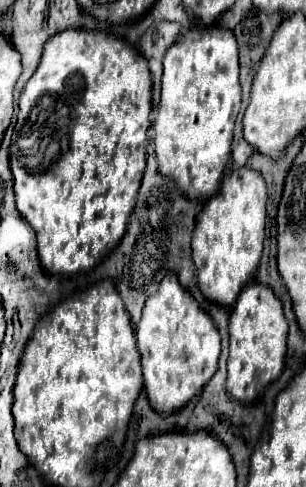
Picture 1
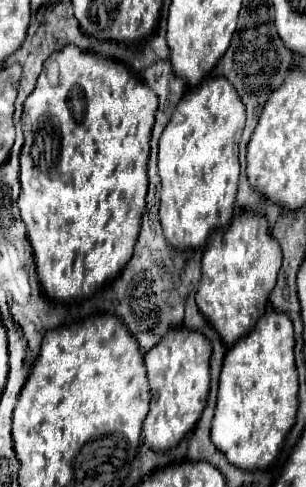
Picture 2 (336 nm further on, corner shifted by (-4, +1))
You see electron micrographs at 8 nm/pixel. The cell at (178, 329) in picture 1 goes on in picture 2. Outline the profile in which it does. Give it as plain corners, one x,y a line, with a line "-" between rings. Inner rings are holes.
174,329
174,333
166,333
156,349
150,349
144,357
152,387
152,401
144,419
142,437
152,451
162,453
176,447
198,423
210,393
210,353
210,343
202,333

